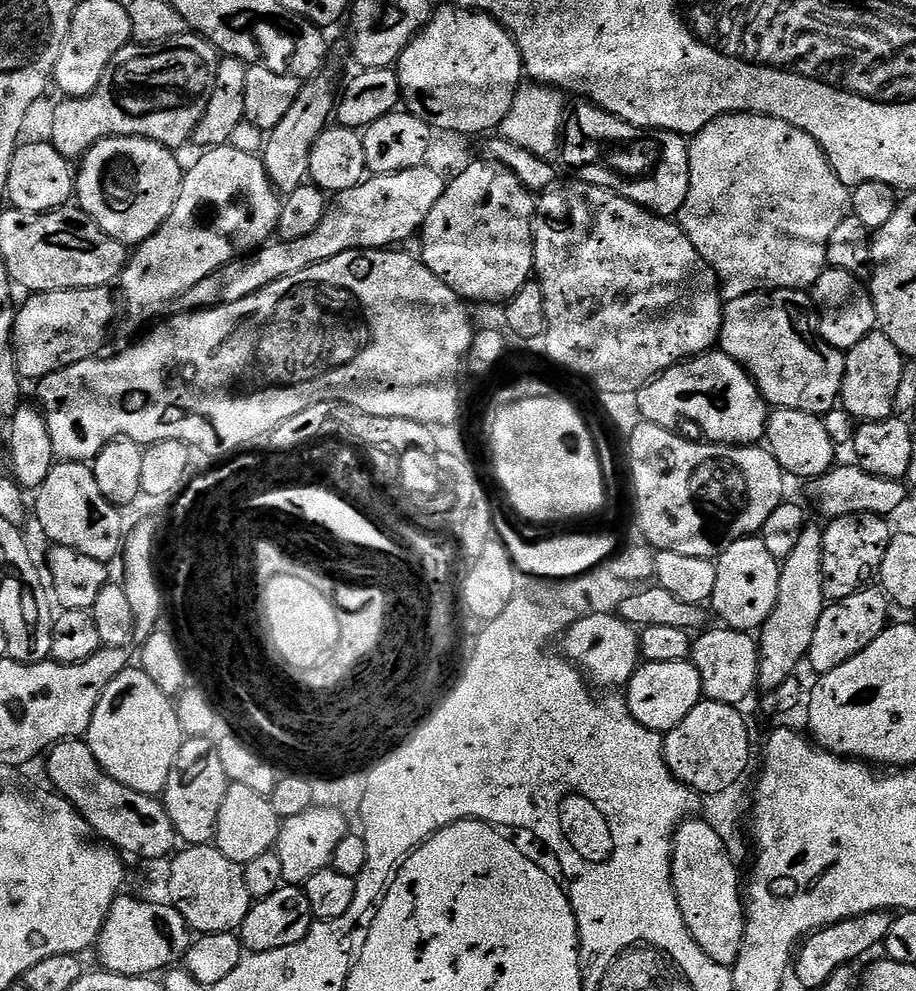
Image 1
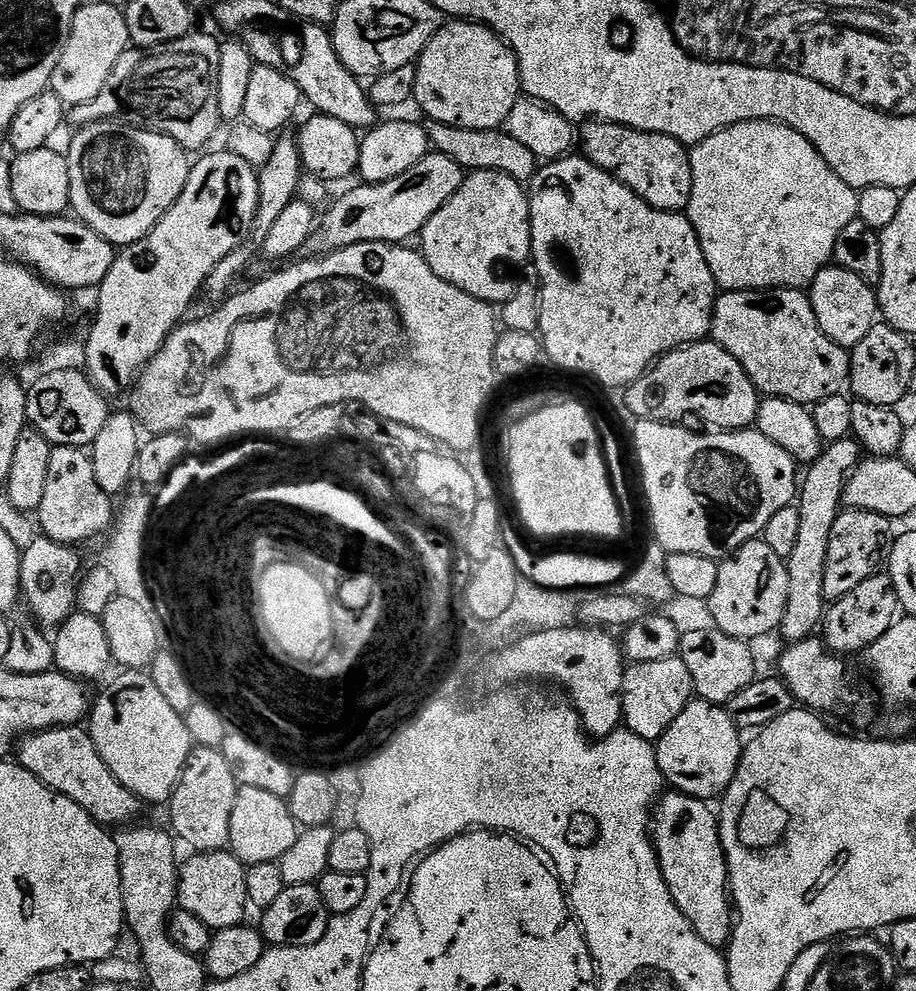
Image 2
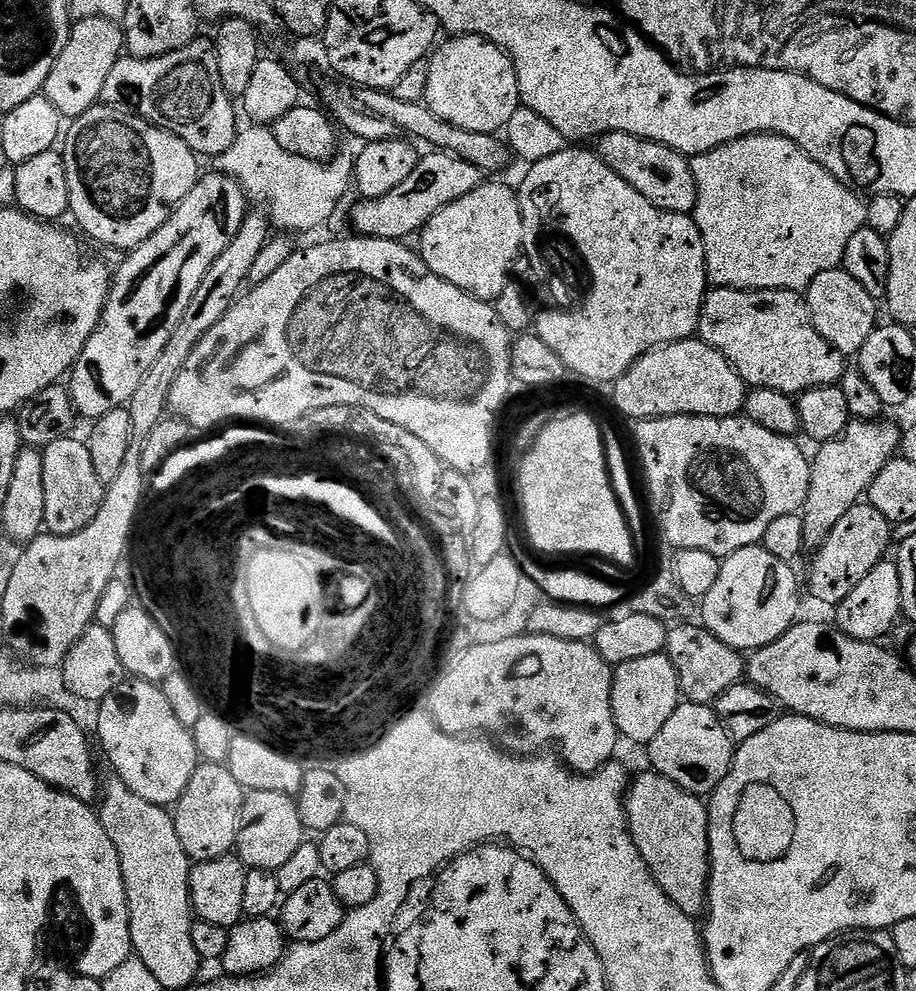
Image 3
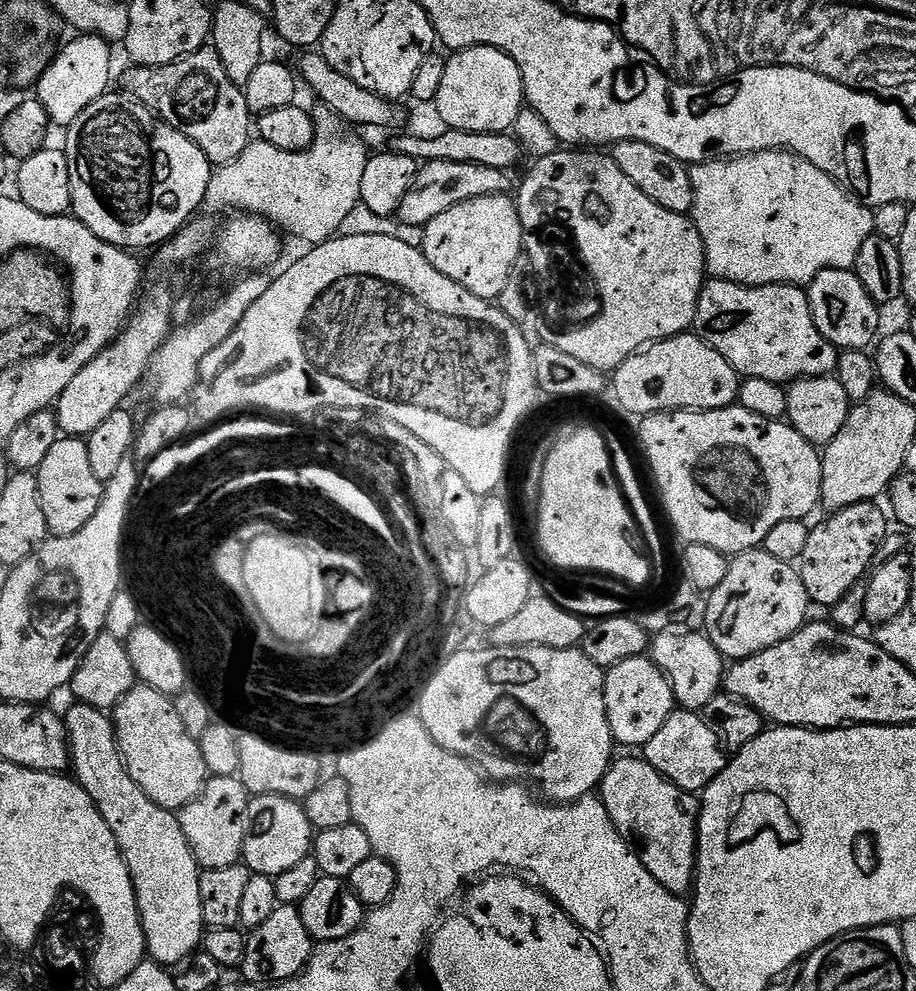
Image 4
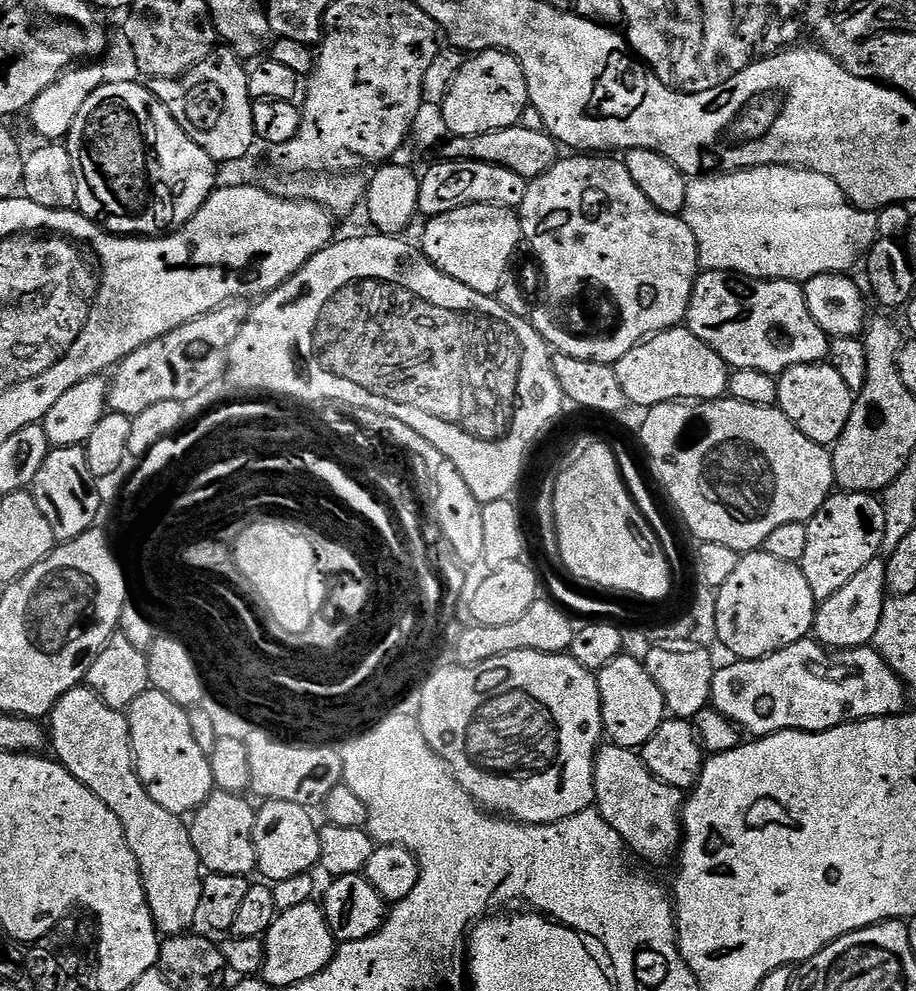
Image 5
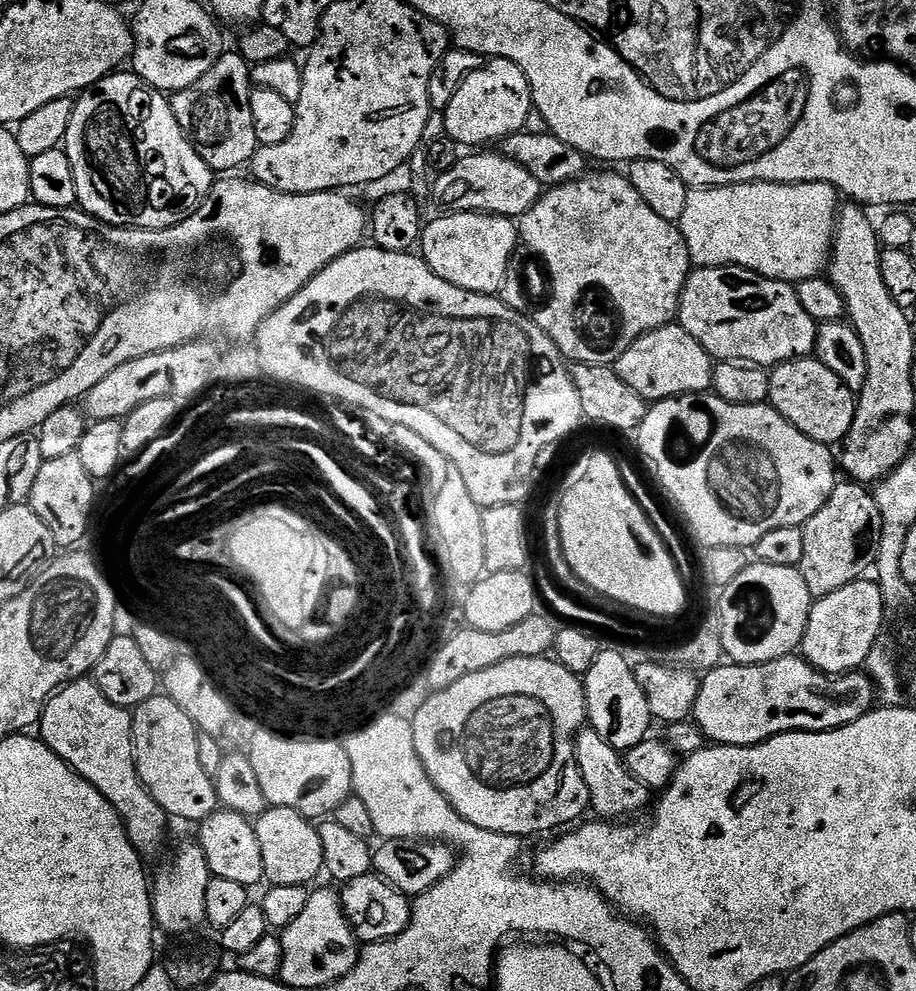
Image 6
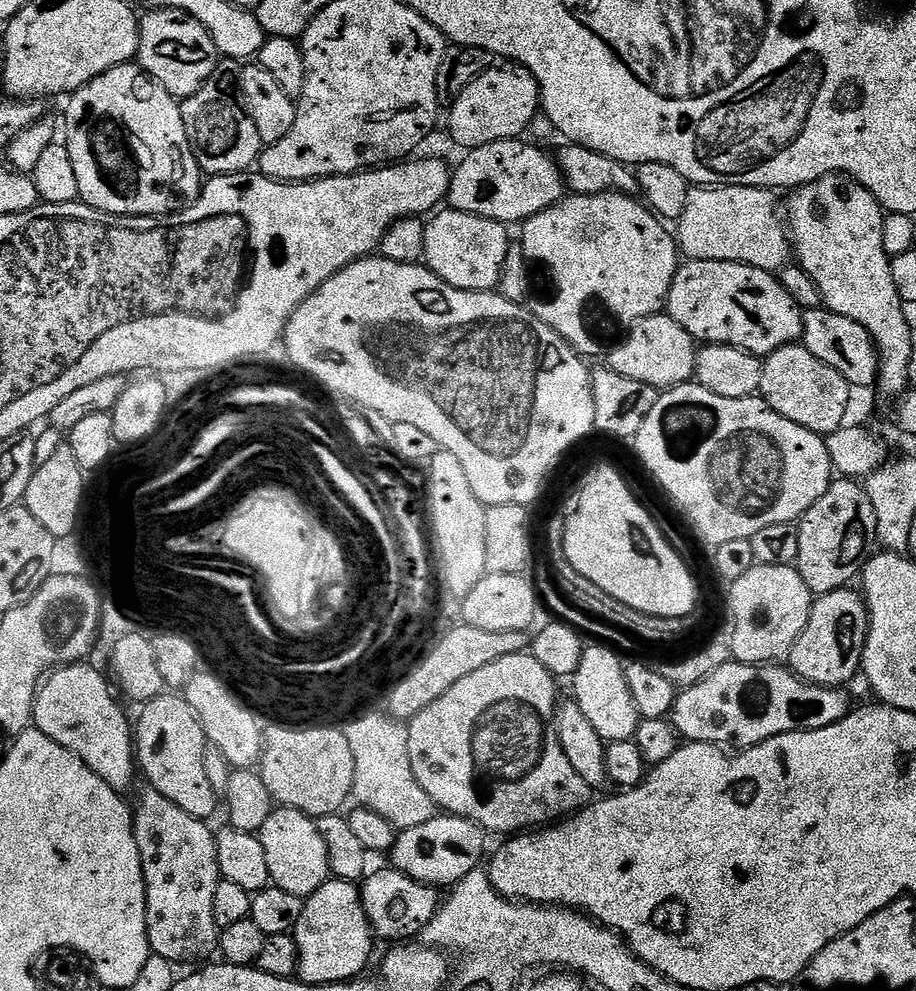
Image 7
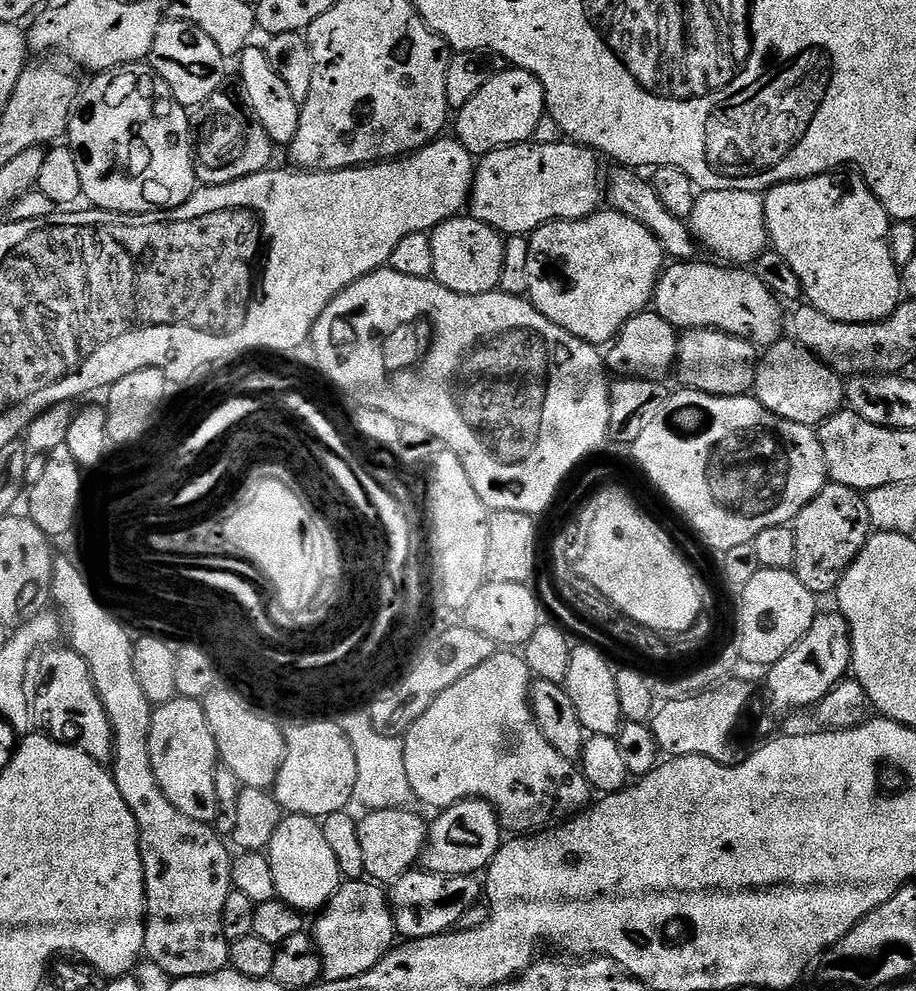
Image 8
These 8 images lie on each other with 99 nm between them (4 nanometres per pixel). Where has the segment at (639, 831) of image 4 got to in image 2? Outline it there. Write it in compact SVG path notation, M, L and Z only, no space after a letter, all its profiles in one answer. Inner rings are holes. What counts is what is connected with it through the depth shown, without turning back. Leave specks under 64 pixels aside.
M668 790L654 805L654 823L650 835L662 870L662 880L670 890L678 910L690 922L702 942L717 950L732 938L734 909L728 890L728 863L722 850L720 821L707 803Z

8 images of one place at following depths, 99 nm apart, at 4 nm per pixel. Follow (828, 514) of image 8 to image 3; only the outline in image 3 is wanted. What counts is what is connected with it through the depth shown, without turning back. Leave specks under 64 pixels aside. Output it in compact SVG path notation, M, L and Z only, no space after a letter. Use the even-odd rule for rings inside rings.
M867 502L855 504L846 510L834 530L830 530L830 538L826 538L826 542L815 549L813 556L816 557L808 568L807 595L809 592L820 604L841 604L846 594L850 594L850 590L854 590L854 586L858 586L858 582L862 582L862 578L866 578L866 574L870 574L870 570L874 570L874 566L878 566L878 562L889 555L893 544L894 525L886 518L886 514Z

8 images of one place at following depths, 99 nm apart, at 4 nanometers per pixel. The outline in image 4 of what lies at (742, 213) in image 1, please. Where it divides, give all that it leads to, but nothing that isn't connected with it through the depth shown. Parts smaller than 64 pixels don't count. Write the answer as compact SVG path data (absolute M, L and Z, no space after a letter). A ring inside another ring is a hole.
M769 150L766 152L750 152L746 156L733 156L722 160L709 160L707 164L693 164L692 185L694 186L694 202L690 219L695 224L698 234L704 243L704 263L709 277L718 280L729 280L735 284L744 284L747 288L757 288L767 284L794 284L807 286L818 274L833 268L834 270L855 269L858 250L862 250L862 242L874 235L876 218L873 209L861 204L855 196L844 191L839 184L835 184L818 166L806 162L801 156L787 150Z

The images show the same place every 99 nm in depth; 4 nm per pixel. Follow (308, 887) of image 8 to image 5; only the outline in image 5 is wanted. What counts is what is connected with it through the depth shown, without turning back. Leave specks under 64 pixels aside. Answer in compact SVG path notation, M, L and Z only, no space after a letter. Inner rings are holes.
M263 801L256 808L254 854L256 872L265 881L275 882L312 872L320 862L320 828L312 821L313 813L294 802Z

